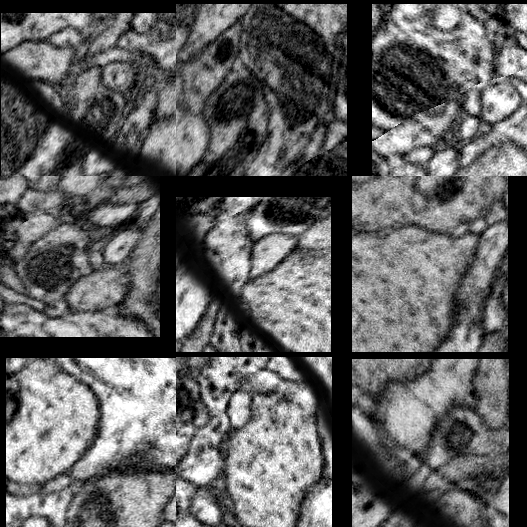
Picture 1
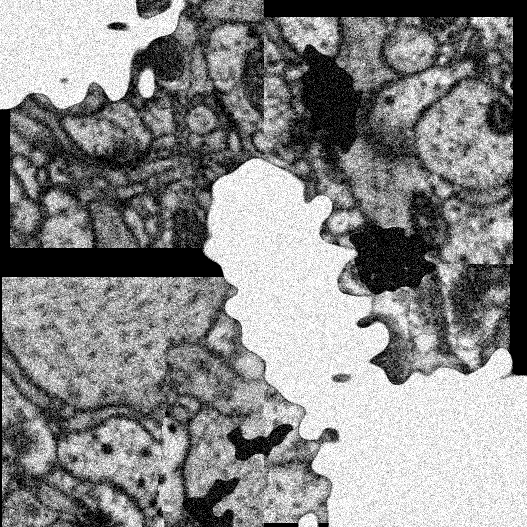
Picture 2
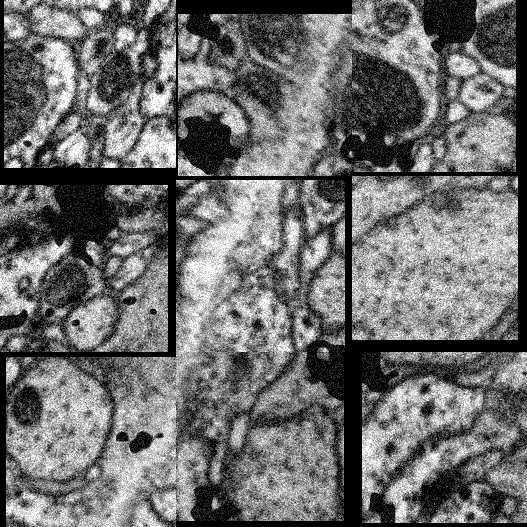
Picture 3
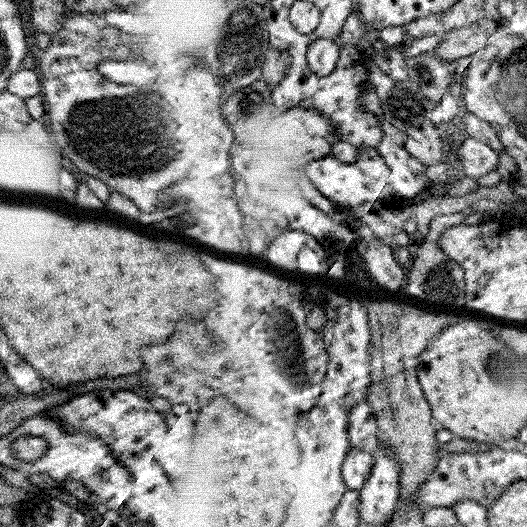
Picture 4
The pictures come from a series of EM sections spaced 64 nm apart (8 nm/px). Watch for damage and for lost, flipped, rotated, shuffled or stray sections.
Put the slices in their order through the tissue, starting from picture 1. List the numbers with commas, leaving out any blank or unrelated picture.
1, 2, 3, 4

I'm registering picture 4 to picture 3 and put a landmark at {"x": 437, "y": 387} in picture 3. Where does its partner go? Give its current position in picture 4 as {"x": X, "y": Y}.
{"x": 90, "y": 402}

